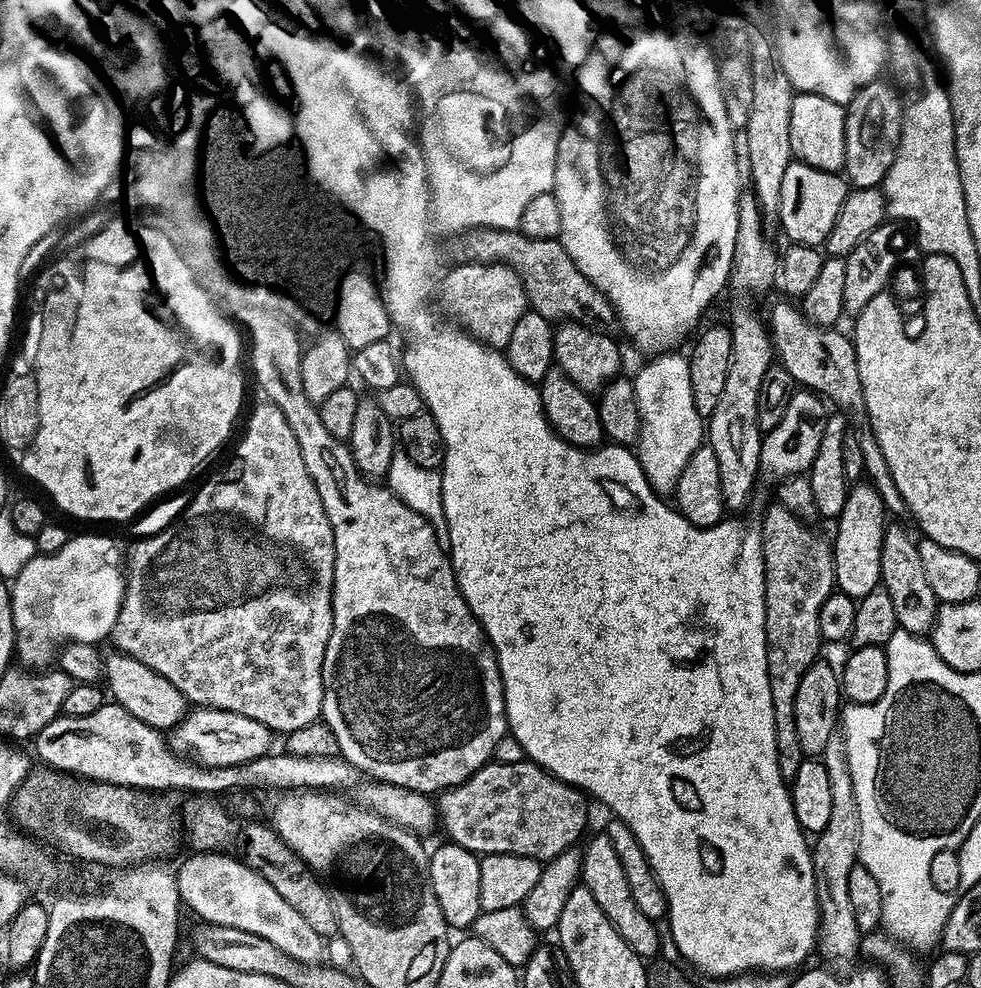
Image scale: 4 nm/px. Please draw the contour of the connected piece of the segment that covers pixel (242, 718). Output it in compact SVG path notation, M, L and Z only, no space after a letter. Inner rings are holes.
M213 708L193 709L172 736L177 751L186 750L193 755L193 759L208 768L236 768L257 761L273 749L273 740L276 740L275 733L260 722L254 722L245 715L216 711Z

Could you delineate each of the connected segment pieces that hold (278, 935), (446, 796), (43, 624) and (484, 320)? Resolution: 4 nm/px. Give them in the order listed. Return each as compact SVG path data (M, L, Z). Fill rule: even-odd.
M196 854L191 857L193 860L186 861L181 868L178 868L180 898L186 905L187 911L189 908L201 916L205 925L230 926L234 930L246 930L246 934L258 934L258 938L266 938L270 946L276 946L282 954L294 958L300 964L319 965L326 956L326 940L314 932L314 929L278 895L265 878L248 868L248 865L239 859L231 860L224 855L228 854Z
M525 760L518 764L493 761L480 768L478 774L462 786L441 793L436 805L441 829L444 828L447 834L445 837L467 852L481 858L510 854L547 864L569 851L576 838L581 836L588 822L588 804L590 805L589 799L579 788L571 787L554 778L544 768Z
M73 535L71 539L69 539L69 542L67 546L65 546L62 550L58 550L58 554L50 554L49 556L41 556L37 555L35 560L32 560L30 562L30 566L26 566L26 570L22 570L22 574L18 577L16 577L14 583L11 585L10 591L12 594L12 617L14 618L14 626L16 627L16 650L15 650L15 655L18 657L18 660L21 660L19 662L25 669L28 670L44 670L49 667L48 664L57 659L58 656L58 649L65 645L65 644L94 644L97 646L103 645L103 640L105 639L106 641L111 637L112 632L114 629L116 629L116 623L118 622L118 618L120 617L120 611L122 610L122 606L124 605L124 592L126 589L126 572L125 572L125 564L126 564L126 556L125 553L120 553L120 548L118 545L115 544L114 541L111 540L110 537L108 536L76 536Z
M461 263L459 267L447 273L439 289L438 300L444 303L443 311L480 343L506 350L514 338L514 330L518 330L518 322L530 311L522 278L507 264Z

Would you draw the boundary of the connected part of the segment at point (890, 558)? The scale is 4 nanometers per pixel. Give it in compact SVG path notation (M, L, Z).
M896 526L900 528L889 527L885 534L885 542L882 546L882 586L890 594L890 599L894 602L894 611L898 613L898 622L901 629L915 636L927 637L931 633L932 627L936 625L936 615L940 613L942 607L940 599L934 594L934 590L930 587L930 582L926 579L926 570L922 567L922 554L920 553L919 543L910 533L904 529L904 526Z

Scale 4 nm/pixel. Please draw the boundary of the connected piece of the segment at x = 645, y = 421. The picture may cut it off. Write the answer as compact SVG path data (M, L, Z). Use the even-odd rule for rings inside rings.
M680 352L655 357L634 378L636 405L640 416L640 438L636 443L637 458L657 495L673 495L690 459L704 446L706 422L694 406L690 358Z

